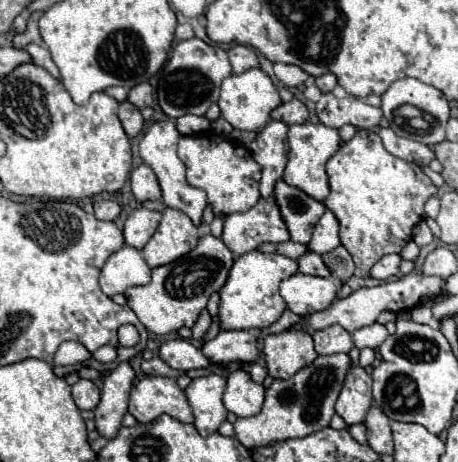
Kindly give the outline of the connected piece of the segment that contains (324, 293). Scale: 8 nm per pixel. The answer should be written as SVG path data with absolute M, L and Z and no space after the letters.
M293 274L281 282L279 288L287 308L299 316L309 316L313 312L325 310L337 296L337 286L331 278Z

